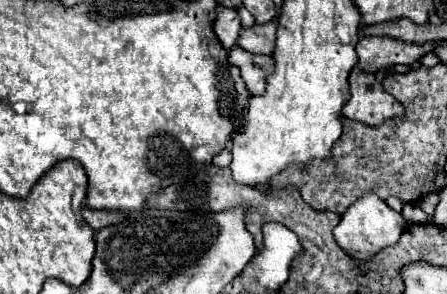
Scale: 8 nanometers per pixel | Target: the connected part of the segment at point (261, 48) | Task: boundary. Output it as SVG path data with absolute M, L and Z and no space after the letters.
M276 20L270 24L254 24L250 28L242 28L238 36L238 46L254 52L254 54L272 54L276 42Z

